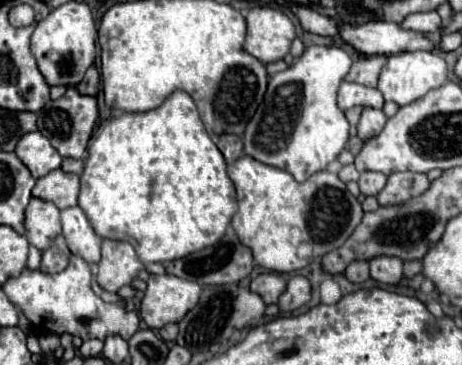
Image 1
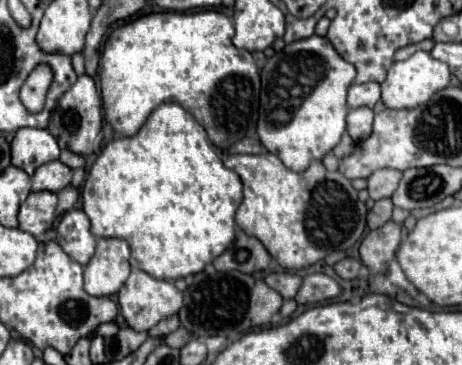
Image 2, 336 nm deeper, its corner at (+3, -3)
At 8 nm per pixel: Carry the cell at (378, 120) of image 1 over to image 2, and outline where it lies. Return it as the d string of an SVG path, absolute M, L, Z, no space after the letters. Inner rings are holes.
M358 107L350 109L348 113L348 135L358 143L366 139L372 133L372 123L374 123L374 111L370 107Z

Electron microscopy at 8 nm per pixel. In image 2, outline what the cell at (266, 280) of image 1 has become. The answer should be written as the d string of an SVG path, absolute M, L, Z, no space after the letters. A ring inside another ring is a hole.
M270 273L264 281L268 287L278 291L284 299L292 299L296 295L298 287L302 285L302 277L298 277L294 273Z

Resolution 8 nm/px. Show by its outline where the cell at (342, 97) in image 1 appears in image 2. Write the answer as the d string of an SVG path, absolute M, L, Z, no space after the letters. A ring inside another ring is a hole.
M352 83L348 89L348 105L350 107L374 107L380 99L380 85L378 83Z

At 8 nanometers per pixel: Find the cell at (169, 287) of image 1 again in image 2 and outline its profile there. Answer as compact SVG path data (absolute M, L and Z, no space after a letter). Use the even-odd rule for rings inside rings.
M134 269L130 273L130 277L126 279L126 283L122 285L120 293L118 293L118 303L120 303L120 311L122 317L126 319L126 323L134 329L134 331L148 331L150 327L154 327L160 319L176 315L182 307L182 291L176 289L174 281L166 281L166 279L154 279L148 273Z

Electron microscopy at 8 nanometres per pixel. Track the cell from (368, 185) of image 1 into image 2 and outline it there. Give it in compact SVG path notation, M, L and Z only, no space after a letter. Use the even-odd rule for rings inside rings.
M380 169L380 171L374 171L370 177L368 177L368 193L374 201L378 199L384 199L384 197L390 197L398 183L400 183L400 177L402 173L396 171L396 169Z

